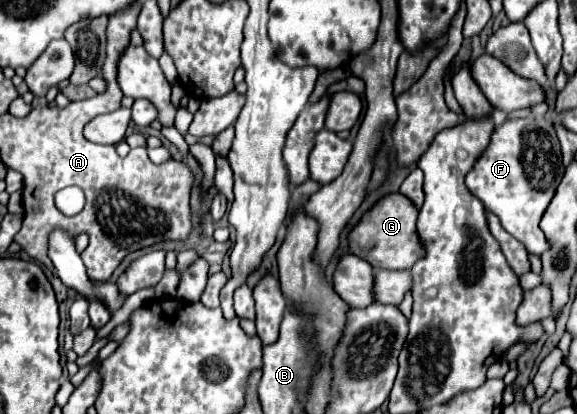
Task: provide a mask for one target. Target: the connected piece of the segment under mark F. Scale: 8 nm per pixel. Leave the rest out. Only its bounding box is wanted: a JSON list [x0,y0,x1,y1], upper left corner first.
[465,118,561,256]

